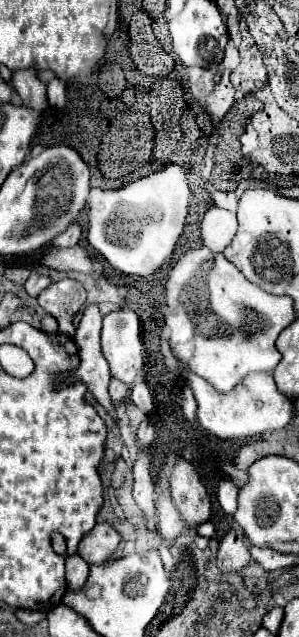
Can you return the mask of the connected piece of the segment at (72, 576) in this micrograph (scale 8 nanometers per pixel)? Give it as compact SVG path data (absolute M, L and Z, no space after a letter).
M71 555L67 557L67 587L69 589L79 589L81 585L85 585L87 581L87 573L89 573L89 565L79 557L79 555Z

